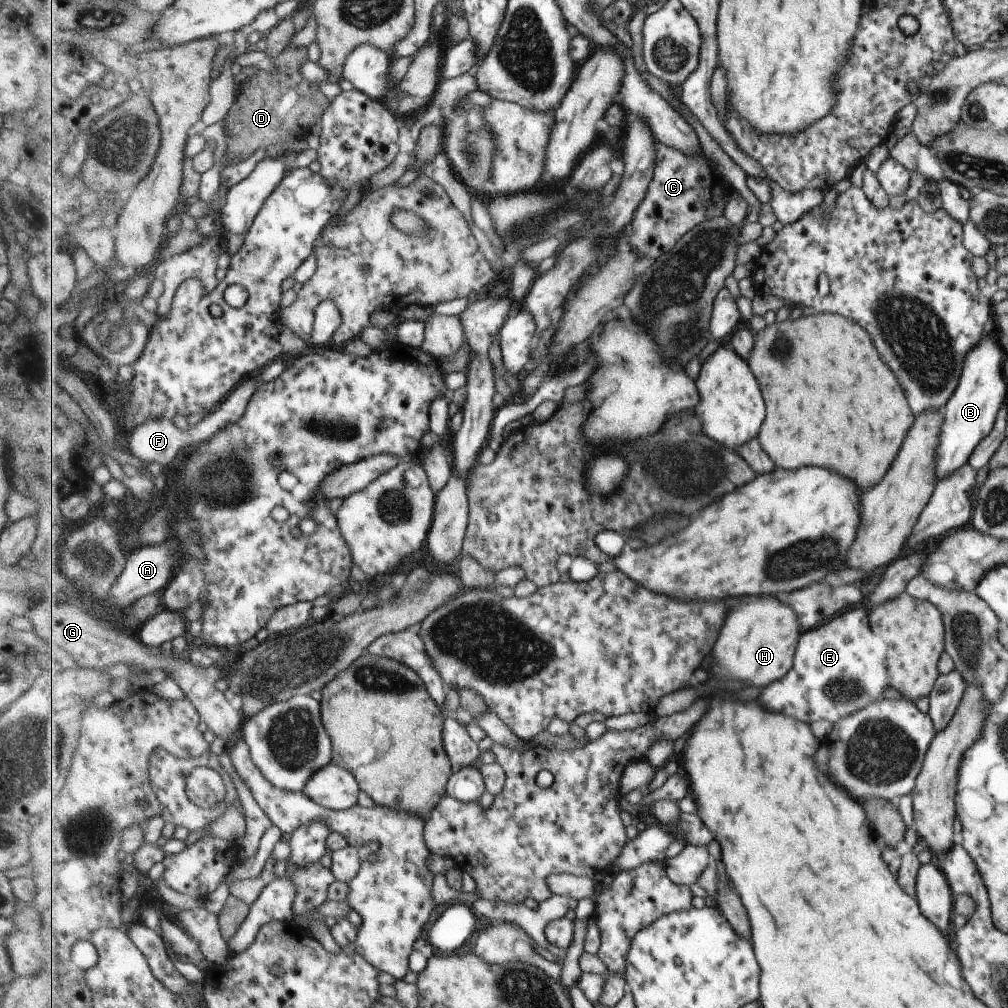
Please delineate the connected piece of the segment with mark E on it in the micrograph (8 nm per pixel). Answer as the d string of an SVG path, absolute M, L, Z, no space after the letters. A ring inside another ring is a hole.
M849 608L844 610L835 616L832 616L829 620L821 622L816 627L813 627L809 631L804 631L800 636L799 648L796 650L795 664L793 665L793 672L789 672L789 676L785 676L785 680L777 680L777 684L771 684L769 688L765 688L765 692L761 694L761 704L771 710L771 712L781 712L781 714L787 714L787 716L793 716L797 720L803 720L803 722L815 722L816 720L829 720L829 722L837 722L844 719L846 716L852 715L859 709L869 706L873 701L880 701L883 699L883 690L889 686L886 679L886 670L884 662L885 642L881 635L874 633L868 623L868 612L863 608Z

